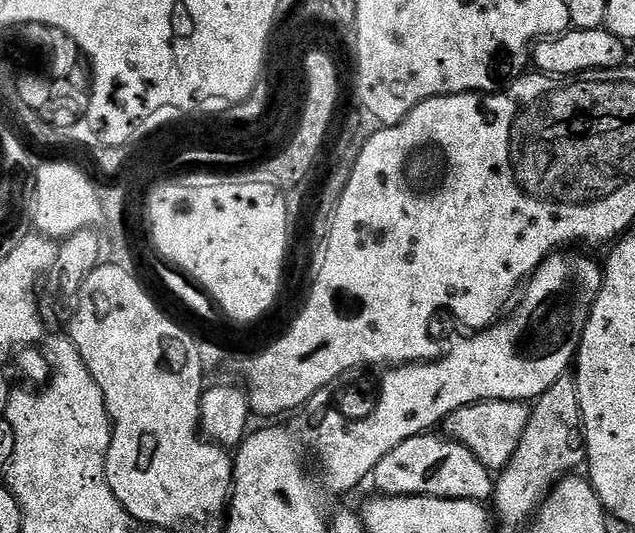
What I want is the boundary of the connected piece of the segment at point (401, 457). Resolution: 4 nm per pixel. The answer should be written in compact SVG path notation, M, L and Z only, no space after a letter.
M422 434L404 440L402 444L395 446L395 450L391 450L391 454L384 456L371 477L372 483L377 483L376 491L387 496L446 496L452 500L488 501L492 497L495 483L489 469L461 441L450 440L444 434L433 435L437 434Z

